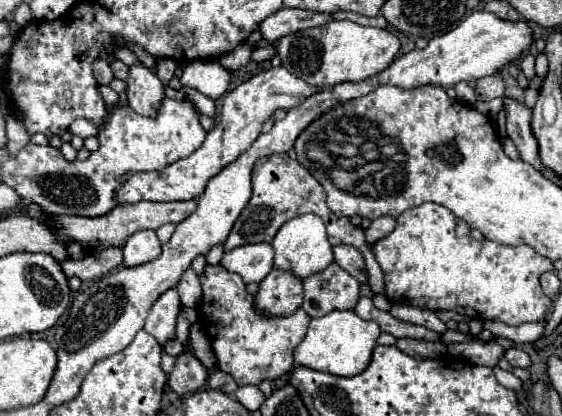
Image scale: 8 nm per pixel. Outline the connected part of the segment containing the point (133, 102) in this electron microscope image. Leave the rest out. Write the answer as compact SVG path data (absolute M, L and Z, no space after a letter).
M131 66L129 72L129 106L143 116L153 118L165 98L165 86L145 66Z

